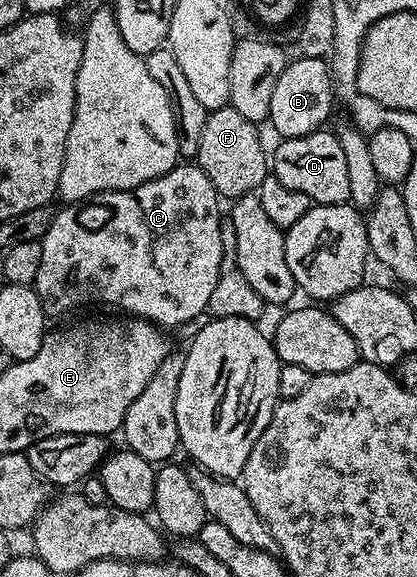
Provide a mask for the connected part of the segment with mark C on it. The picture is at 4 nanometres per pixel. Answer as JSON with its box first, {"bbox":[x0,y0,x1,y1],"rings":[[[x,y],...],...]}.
{"bbox":[33,164,224,328],"rings":[[[179,164],[164,176],[148,180],[131,190],[109,191],[109,198],[110,219],[95,230],[82,226],[77,205],[63,205],[63,210],[55,213],[41,241],[40,272],[36,272],[33,285],[47,316],[66,314],[77,306],[103,302],[106,306],[122,310],[118,312],[146,319],[158,327],[181,328],[194,316],[206,312],[222,263],[220,224],[224,210],[218,207],[220,196],[212,180],[208,180],[196,164]]]}

